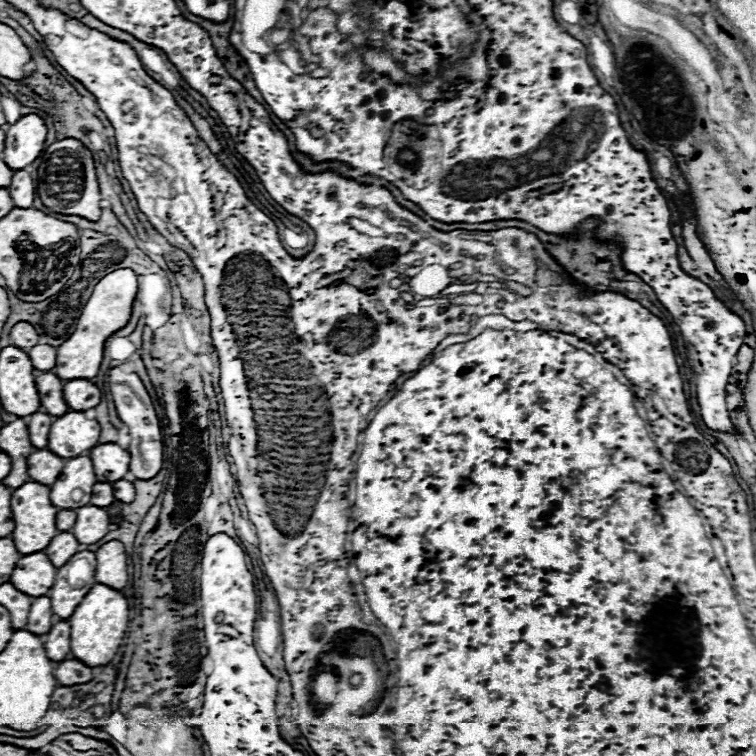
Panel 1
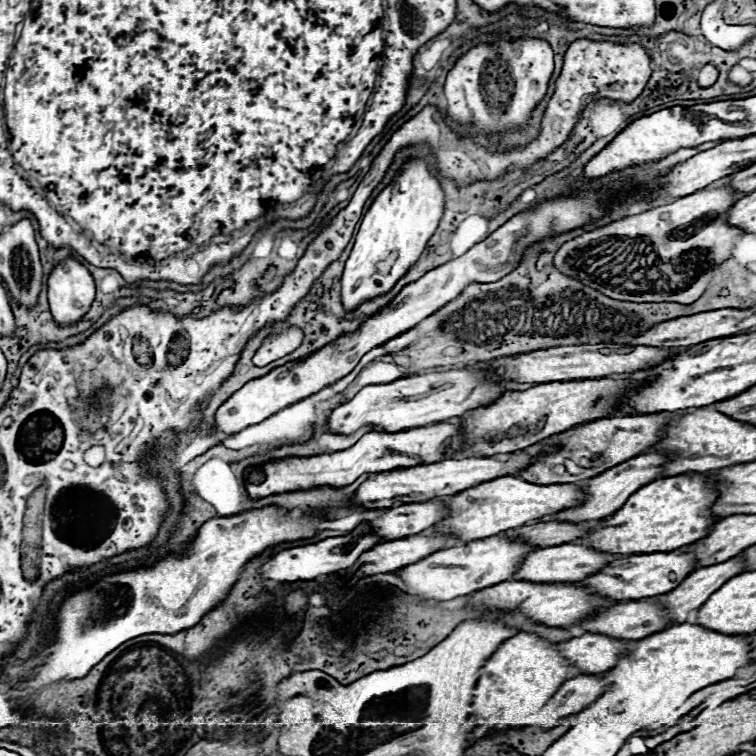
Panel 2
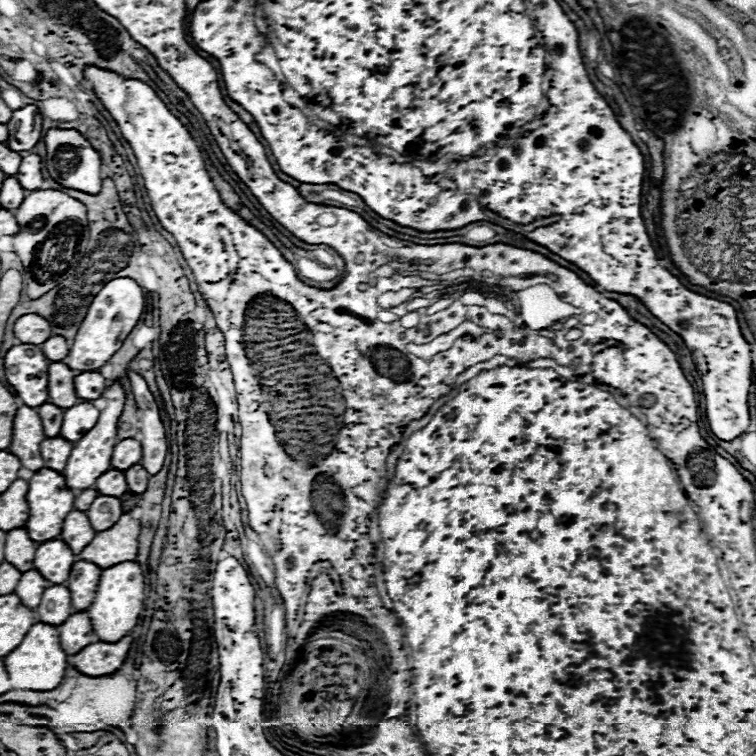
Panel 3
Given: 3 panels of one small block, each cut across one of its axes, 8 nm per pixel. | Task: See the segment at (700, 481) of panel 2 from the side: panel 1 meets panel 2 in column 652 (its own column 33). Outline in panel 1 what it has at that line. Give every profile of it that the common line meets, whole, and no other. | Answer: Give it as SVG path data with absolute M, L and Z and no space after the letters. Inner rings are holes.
M26 482L26 484L22 484L22 488L16 488L12 492L10 506L12 506L12 520L16 524L10 538L14 540L16 550L20 554L32 554L32 552L44 550L50 544L50 540L58 534L56 514L60 508L56 508L50 502L50 486L44 486L38 482Z

